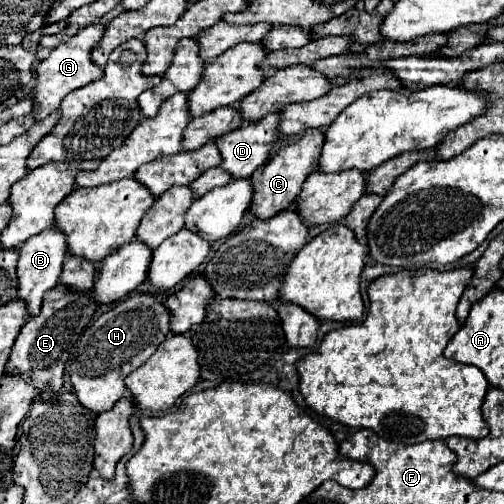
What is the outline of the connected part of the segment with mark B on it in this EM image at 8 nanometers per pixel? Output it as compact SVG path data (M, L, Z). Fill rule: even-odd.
M54 227L54 229L48 229L46 233L38 233L38 235L30 237L30 241L24 241L18 249L20 249L20 261L18 261L20 293L18 293L18 297L28 303L30 315L38 315L38 311L42 309L44 293L54 289L60 281L62 265L64 265L64 259L68 257L66 233L60 231L58 227Z

